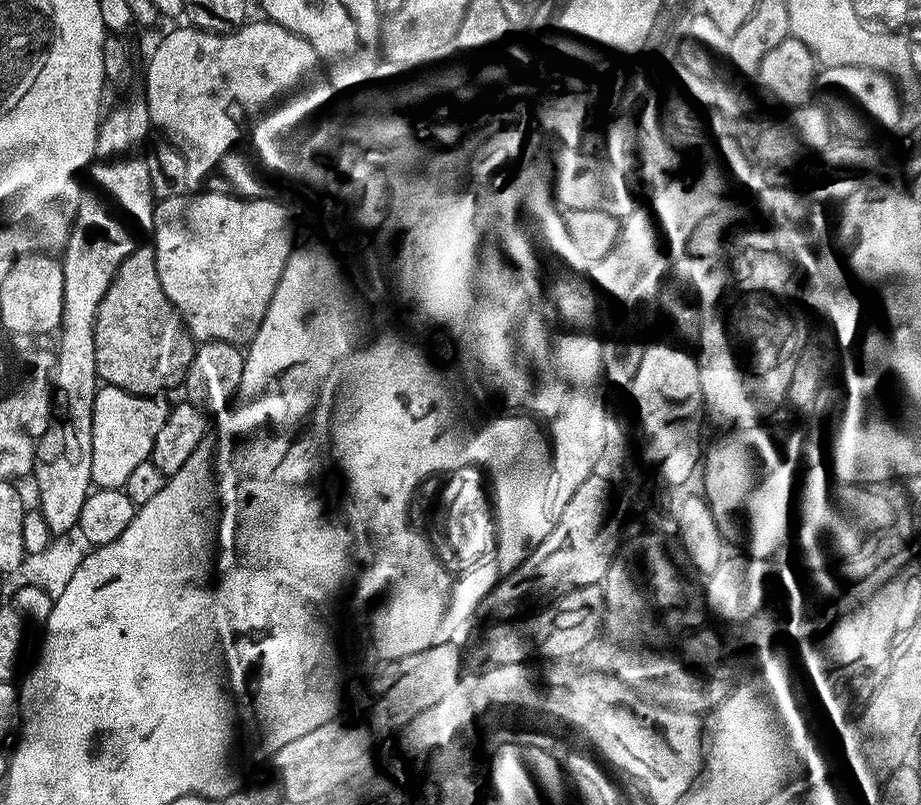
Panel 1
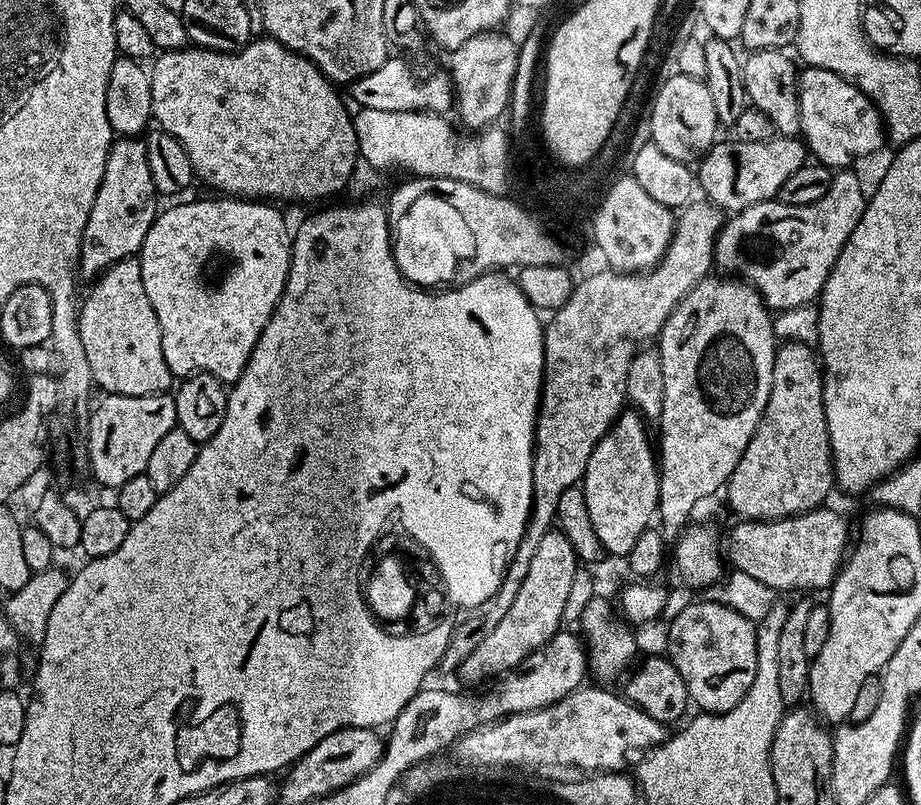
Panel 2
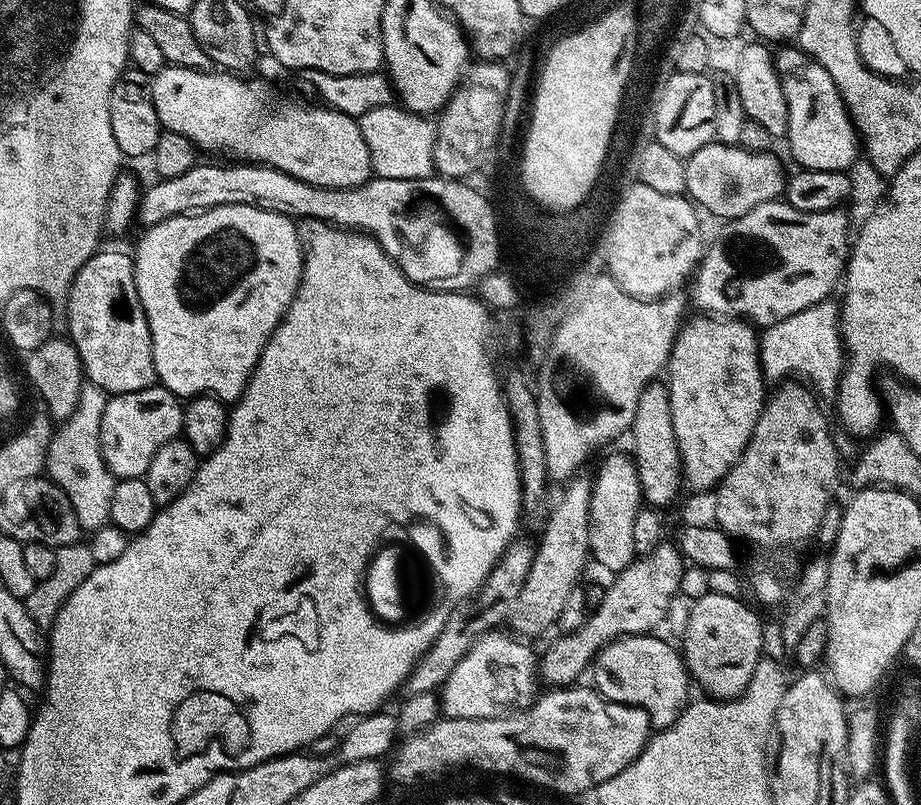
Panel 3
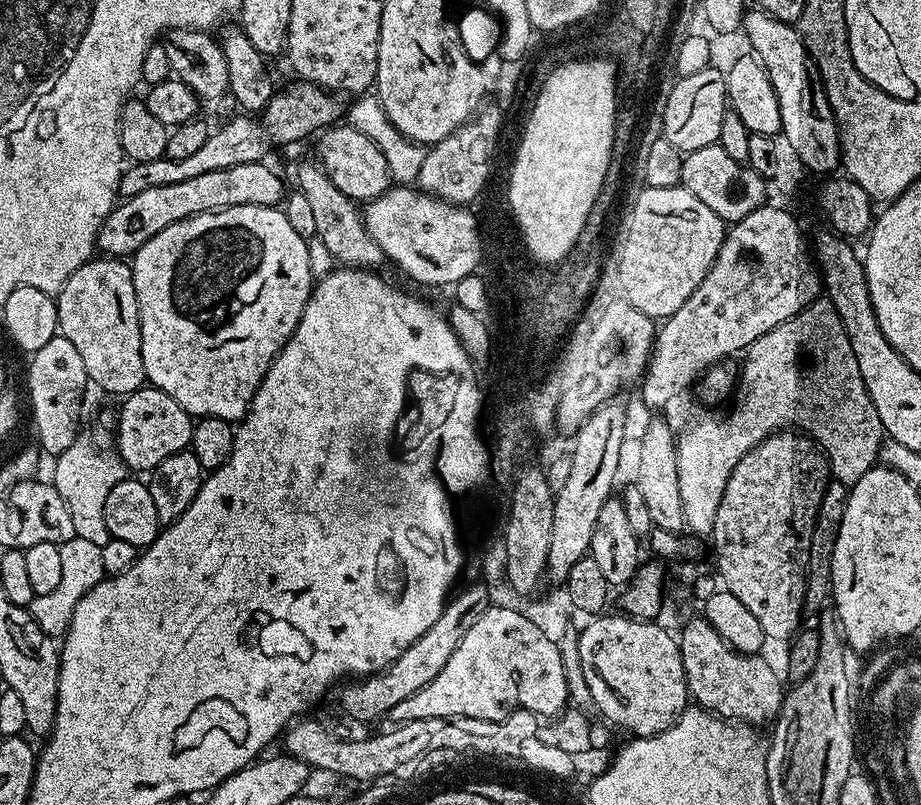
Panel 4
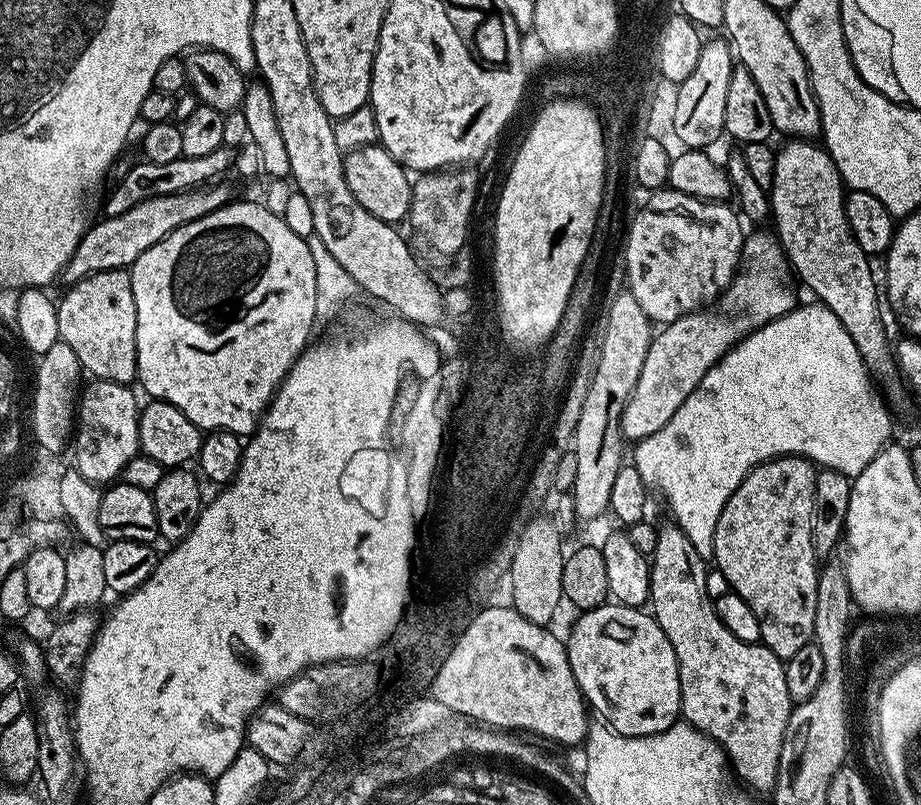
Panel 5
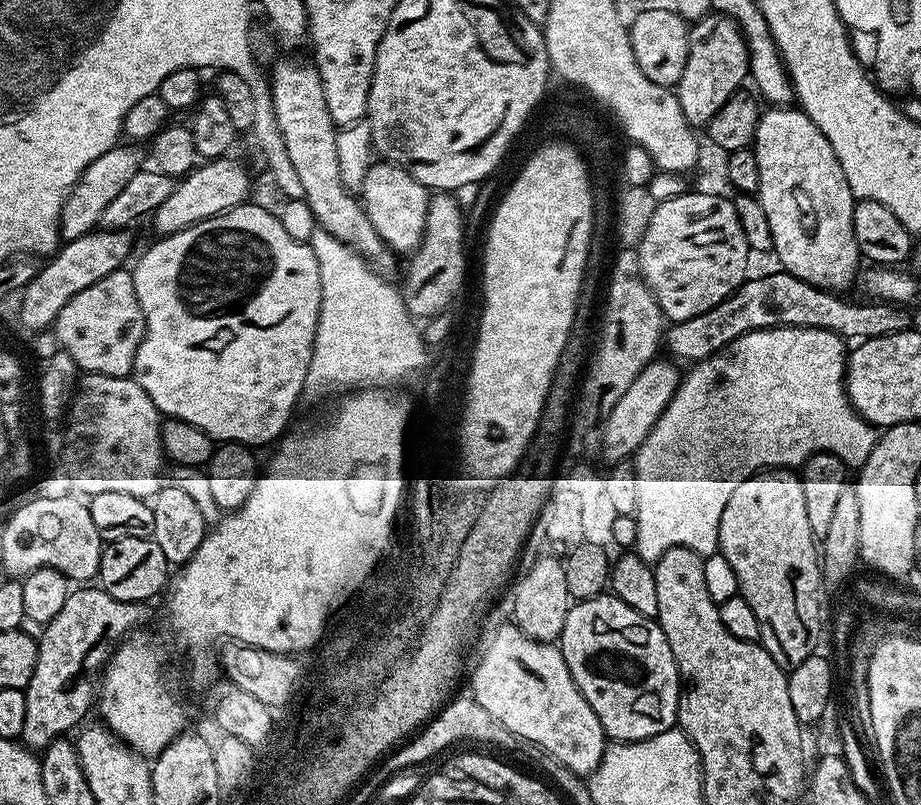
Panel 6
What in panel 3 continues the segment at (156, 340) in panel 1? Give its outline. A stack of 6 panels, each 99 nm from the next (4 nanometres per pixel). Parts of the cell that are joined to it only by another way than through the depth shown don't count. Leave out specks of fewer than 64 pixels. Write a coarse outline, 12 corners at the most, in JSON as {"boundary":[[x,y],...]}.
{"boundary":[[98,250],[68,291],[67,339],[112,396],[157,383],[136,261]]}

